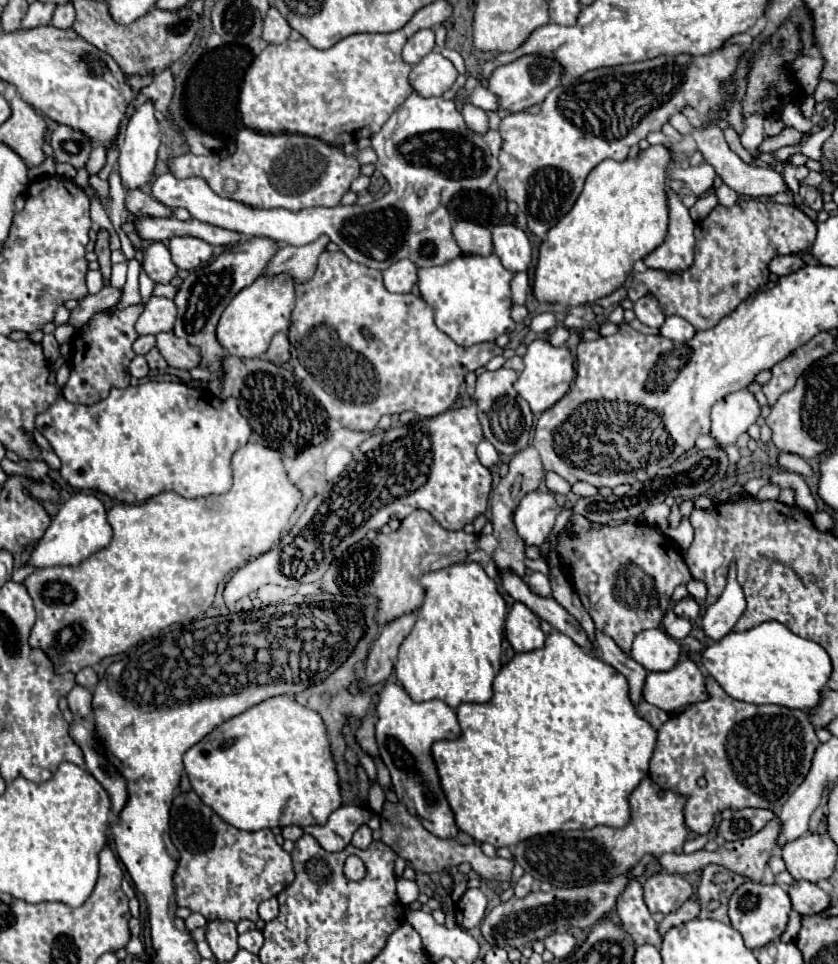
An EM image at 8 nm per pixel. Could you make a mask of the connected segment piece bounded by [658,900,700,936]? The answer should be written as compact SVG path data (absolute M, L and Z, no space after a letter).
M686 900L676 912L670 912L668 916L664 916L664 920L658 924L658 932L660 936L664 936L670 928L678 926L678 924L684 924L688 920L694 920L698 916L700 908L698 908L698 902L696 900Z

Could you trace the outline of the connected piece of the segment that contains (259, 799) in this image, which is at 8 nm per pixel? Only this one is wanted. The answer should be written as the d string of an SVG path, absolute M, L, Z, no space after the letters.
M292 696L268 698L214 728L204 740L184 754L184 770L200 800L224 822L246 832L276 826L284 828L290 824L302 828L320 826L326 824L328 816L342 804L338 774L322 718L314 710L300 706Z

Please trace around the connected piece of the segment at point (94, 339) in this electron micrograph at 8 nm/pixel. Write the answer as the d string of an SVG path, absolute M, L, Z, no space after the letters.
M136 304L126 310L112 310L112 312L98 312L86 326L80 328L80 332L72 340L72 372L62 388L62 396L68 402L76 404L96 404L102 398L108 396L112 388L126 388L130 386L130 374L128 364L136 356L132 350L134 340L138 338L138 332L134 330L134 324L144 310L142 304Z

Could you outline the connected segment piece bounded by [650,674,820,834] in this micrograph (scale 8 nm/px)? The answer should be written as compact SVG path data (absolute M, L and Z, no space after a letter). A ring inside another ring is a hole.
M706 674L708 700L692 704L678 716L664 722L658 730L656 748L650 760L650 778L680 796L686 798L684 820L688 828L696 834L708 834L712 828L714 814L720 810L740 810L740 808L766 808L780 814L780 808L790 798L790 794L802 784L810 770L812 754L818 748L816 730L804 710L790 710L774 704L754 706L730 698L712 676ZM704 776L708 780L706 788L700 788L696 780Z

